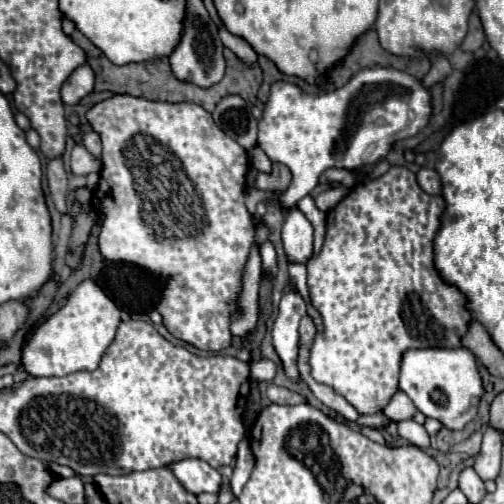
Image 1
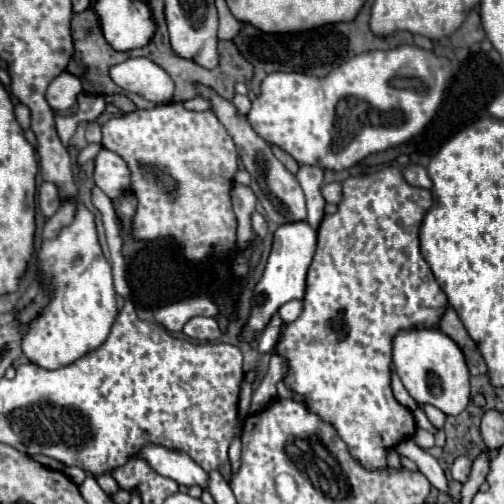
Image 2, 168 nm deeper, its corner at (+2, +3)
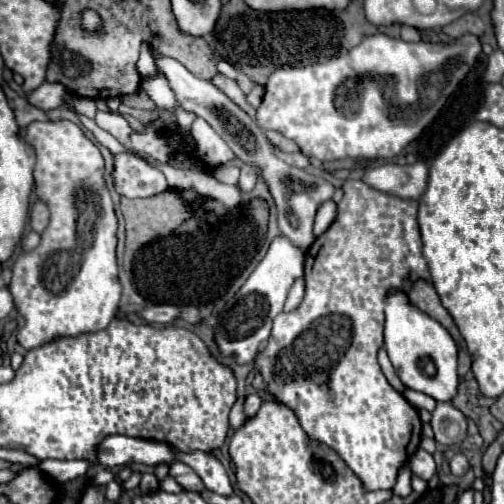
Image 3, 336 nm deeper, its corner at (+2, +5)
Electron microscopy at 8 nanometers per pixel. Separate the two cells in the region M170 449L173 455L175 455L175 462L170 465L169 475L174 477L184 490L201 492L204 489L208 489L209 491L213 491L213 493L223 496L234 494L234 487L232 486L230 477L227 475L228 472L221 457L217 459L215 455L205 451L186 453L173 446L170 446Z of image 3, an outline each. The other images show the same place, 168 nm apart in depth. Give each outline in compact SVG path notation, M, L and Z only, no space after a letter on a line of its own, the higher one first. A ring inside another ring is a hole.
M173 446L170 449L176 461L189 465L197 473L206 489L223 496L234 494L234 487L221 457L217 459L215 455L205 451L186 453Z
M175 460L175 462L170 465L169 475L174 477L186 491L201 492L206 489L201 479L197 476L197 473L195 473L189 465L185 465L185 463L181 463L181 461Z

